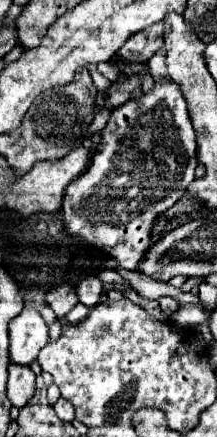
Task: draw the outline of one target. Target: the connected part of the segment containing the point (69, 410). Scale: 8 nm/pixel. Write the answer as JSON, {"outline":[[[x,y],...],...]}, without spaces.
{"outline":[[[63,397],[53,405],[53,409],[55,409],[55,413],[57,413],[57,417],[59,417],[61,421],[73,421],[73,419],[75,419],[75,409],[73,409],[73,405],[71,405],[67,399],[63,399]]]}

